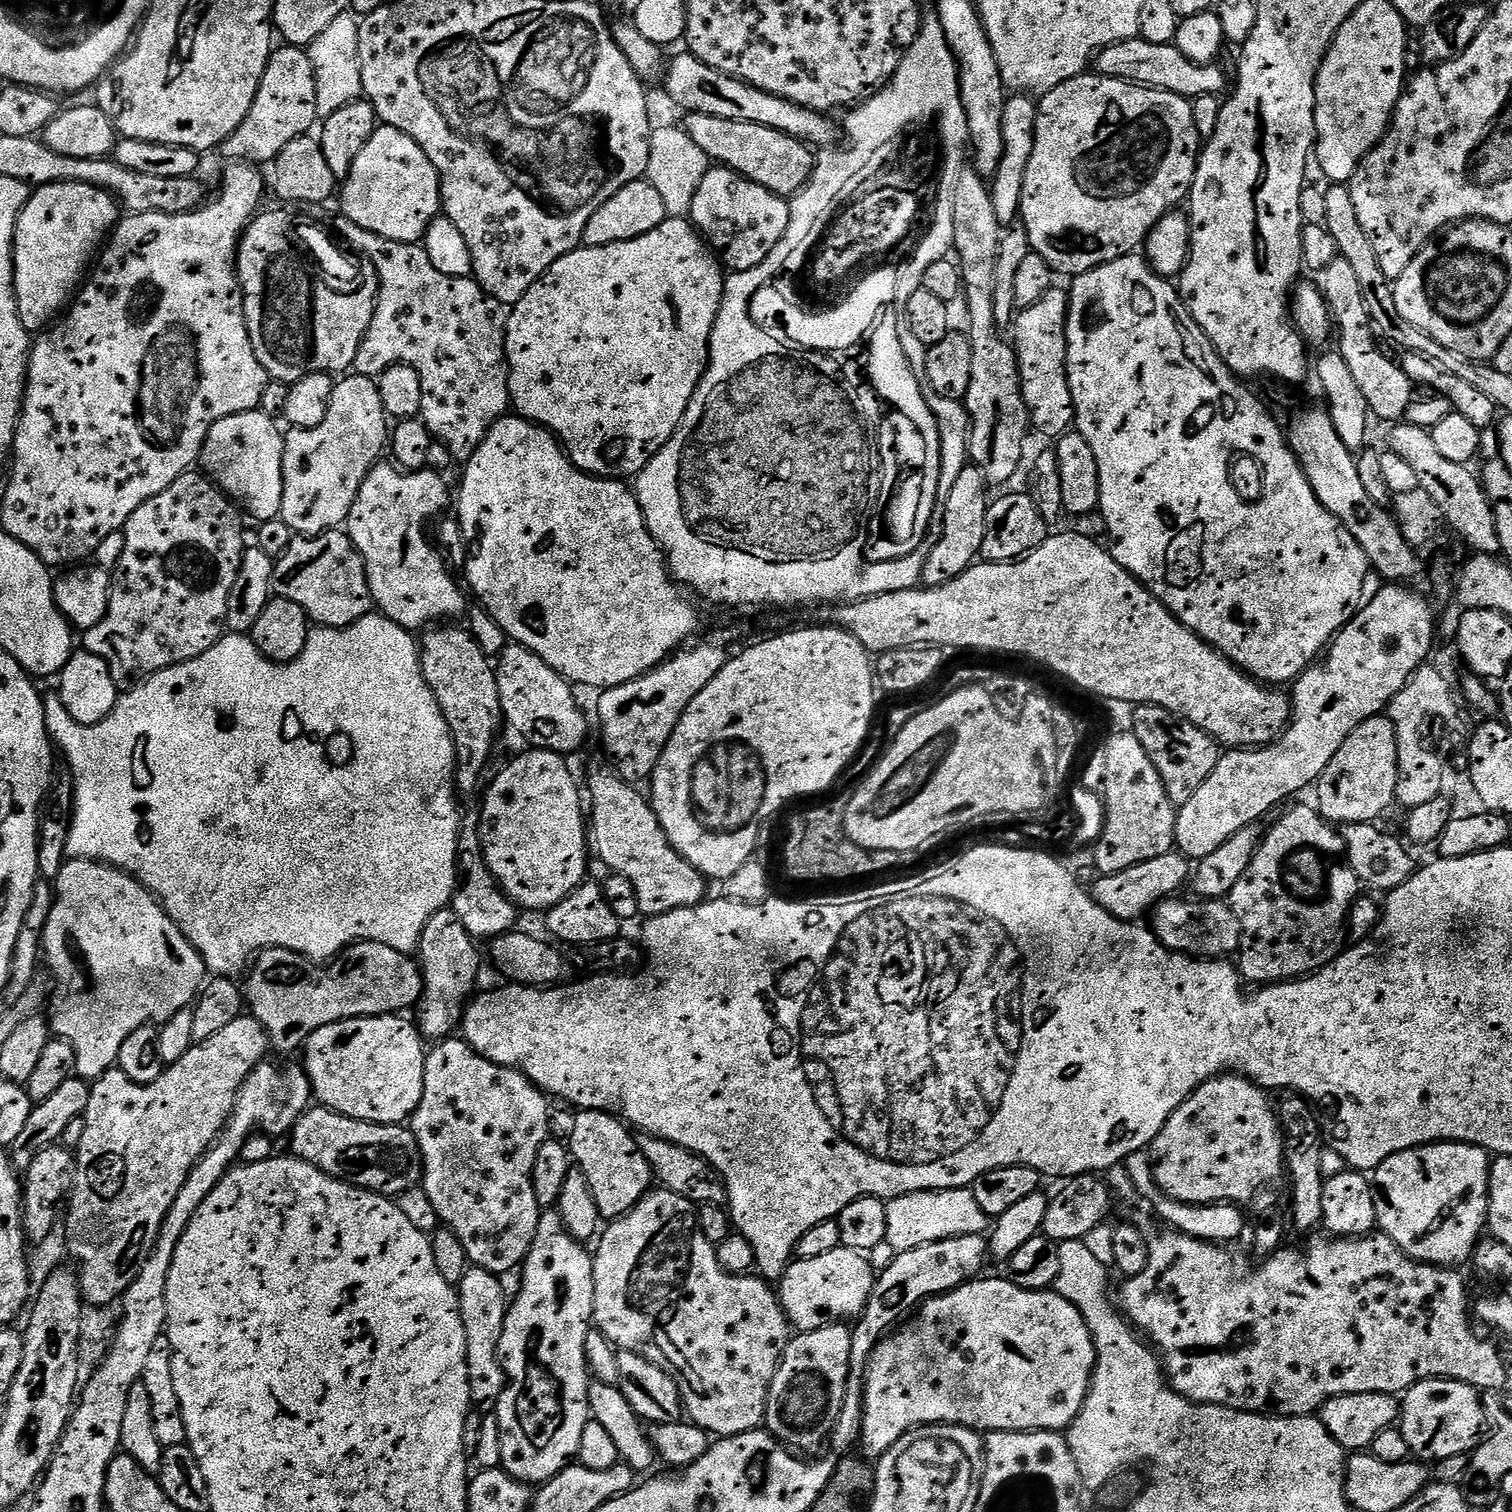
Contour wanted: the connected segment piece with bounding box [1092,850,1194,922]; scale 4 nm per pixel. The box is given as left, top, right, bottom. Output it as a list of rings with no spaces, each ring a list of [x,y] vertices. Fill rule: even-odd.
[[[1179,850],[1158,854],[1150,862],[1139,863],[1114,875],[1101,875],[1095,886],[1092,886],[1092,897],[1097,904],[1114,917],[1125,922],[1139,919],[1140,915],[1151,913],[1156,905],[1177,895],[1180,887],[1187,885],[1194,875],[1194,864],[1189,857]]]

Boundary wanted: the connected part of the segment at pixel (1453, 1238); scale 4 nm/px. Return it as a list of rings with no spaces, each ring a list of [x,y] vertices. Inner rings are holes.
[[[1441,1142],[1423,1144],[1420,1148],[1402,1150],[1374,1169],[1376,1190],[1376,1222],[1379,1231],[1389,1236],[1407,1256],[1423,1264],[1461,1266],[1473,1259],[1476,1243],[1486,1232],[1488,1198],[1492,1182],[1492,1165],[1489,1153],[1472,1144]]]

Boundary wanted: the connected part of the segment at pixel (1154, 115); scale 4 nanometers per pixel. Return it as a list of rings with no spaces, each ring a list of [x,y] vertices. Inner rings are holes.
[[[1085,74],[1083,76],[1075,76],[1066,82],[1062,82],[1062,86],[1054,86],[1054,90],[1043,93],[1038,100],[1038,118],[1036,119],[1036,138],[1034,140],[1034,154],[1030,154],[1030,162],[1026,166],[1026,174],[1024,175],[1024,182],[1022,184],[1022,194],[1020,195],[1020,214],[1019,219],[1022,221],[1024,232],[1028,235],[1029,249],[1038,254],[1042,254],[1042,258],[1046,258],[1046,262],[1052,267],[1053,273],[1059,274],[1060,272],[1067,278],[1075,278],[1081,276],[1084,272],[1094,270],[1103,264],[1114,262],[1118,258],[1135,253],[1136,248],[1147,241],[1148,236],[1154,230],[1156,224],[1165,215],[1173,210],[1179,209],[1180,203],[1187,201],[1192,195],[1192,183],[1196,177],[1196,167],[1200,161],[1200,153],[1202,151],[1202,139],[1200,140],[1200,128],[1196,125],[1196,112],[1192,109],[1193,101],[1187,96],[1179,96],[1173,92],[1165,92],[1162,88],[1144,88],[1141,84],[1129,84],[1127,80],[1115,80],[1109,76],[1101,76],[1099,74]]]

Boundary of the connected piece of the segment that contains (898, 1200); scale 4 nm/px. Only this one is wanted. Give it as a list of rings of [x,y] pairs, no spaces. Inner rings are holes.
[[[971,1187],[943,1188],[941,1192],[907,1192],[887,1201],[886,1241],[894,1246],[896,1253],[914,1250],[930,1242],[942,1242],[946,1238],[979,1236],[987,1233],[990,1218],[978,1206]]]

